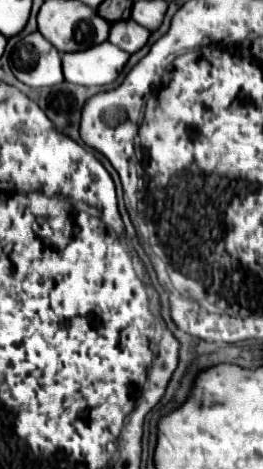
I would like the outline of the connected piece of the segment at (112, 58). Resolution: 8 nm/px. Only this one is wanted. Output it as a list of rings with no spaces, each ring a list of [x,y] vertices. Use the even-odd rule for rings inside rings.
[[[105,41],[87,51],[63,55],[63,75],[65,81],[83,87],[107,85],[117,79],[127,59],[125,51]]]

